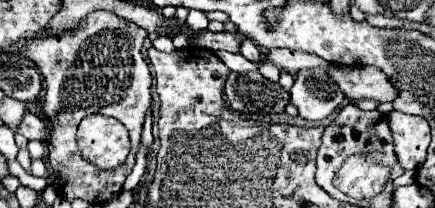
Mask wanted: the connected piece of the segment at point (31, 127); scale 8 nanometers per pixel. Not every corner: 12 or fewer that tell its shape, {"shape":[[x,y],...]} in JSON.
{"shape":[[31,112],[19,130],[27,140],[47,142],[47,124]]}

